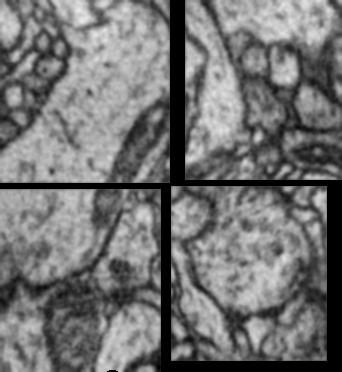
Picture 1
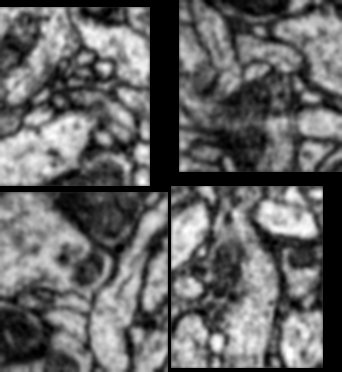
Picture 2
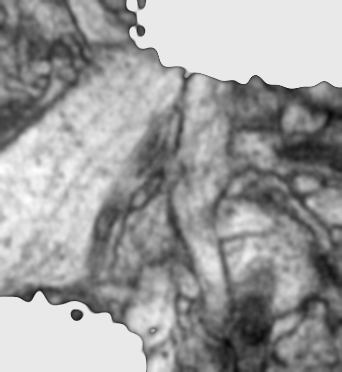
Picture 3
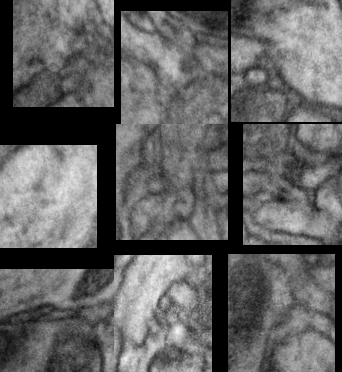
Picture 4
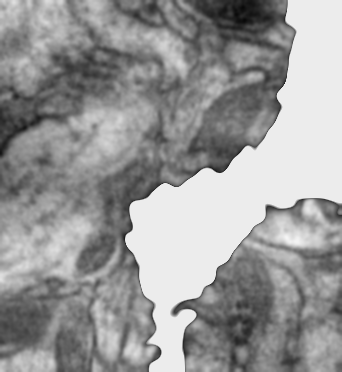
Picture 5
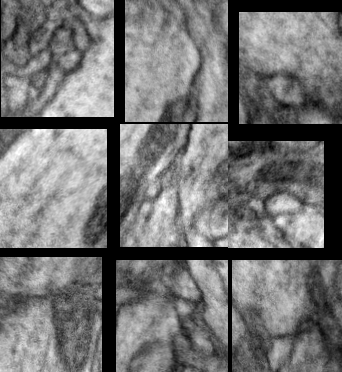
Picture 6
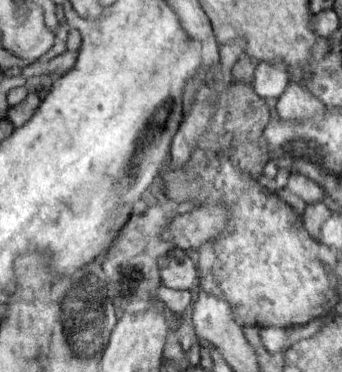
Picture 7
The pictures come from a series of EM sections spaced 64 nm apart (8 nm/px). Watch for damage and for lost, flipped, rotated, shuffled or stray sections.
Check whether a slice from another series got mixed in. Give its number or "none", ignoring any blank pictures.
none

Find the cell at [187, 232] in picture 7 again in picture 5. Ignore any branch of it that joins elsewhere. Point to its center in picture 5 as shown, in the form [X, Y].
[275, 225]

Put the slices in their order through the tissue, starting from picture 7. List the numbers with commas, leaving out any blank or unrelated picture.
7, 1, 6, 3, 4, 5, 2

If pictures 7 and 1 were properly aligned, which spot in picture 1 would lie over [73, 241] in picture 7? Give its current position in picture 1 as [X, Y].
[63, 237]

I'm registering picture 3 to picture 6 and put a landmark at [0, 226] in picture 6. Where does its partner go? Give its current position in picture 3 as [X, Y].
[31, 211]

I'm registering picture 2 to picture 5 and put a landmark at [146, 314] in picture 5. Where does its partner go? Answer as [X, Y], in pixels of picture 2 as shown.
[153, 328]

